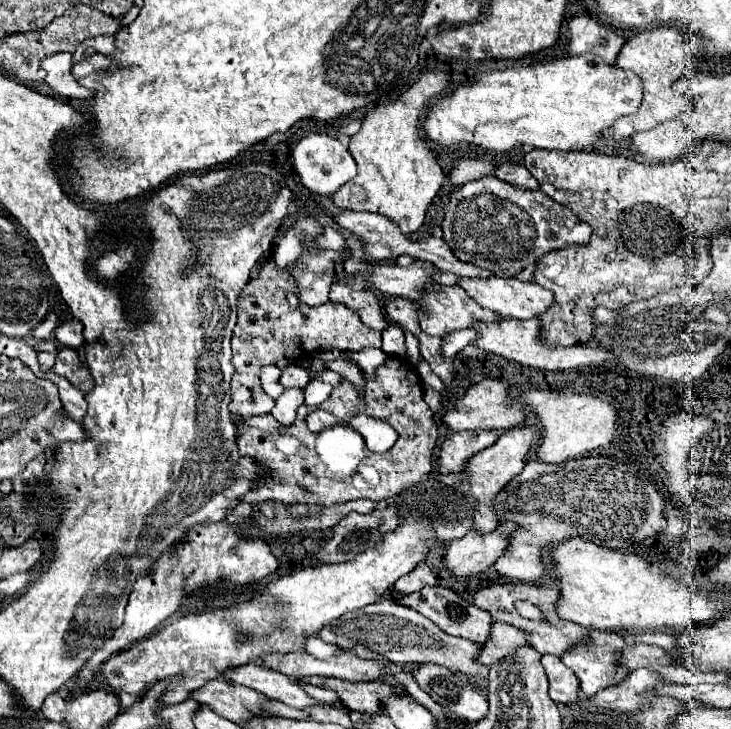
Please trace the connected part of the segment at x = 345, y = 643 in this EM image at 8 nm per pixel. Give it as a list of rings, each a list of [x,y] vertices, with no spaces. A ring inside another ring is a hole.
[[[388,598],[372,606],[366,606],[362,610],[350,612],[348,616],[340,616],[338,620],[332,620],[332,624],[326,624],[318,632],[318,638],[338,648],[352,648],[356,644],[362,644],[378,652],[380,656],[400,664],[402,662],[434,662],[434,664],[450,668],[452,672],[464,672],[476,678],[488,676],[488,666],[482,666],[476,662],[476,656],[480,652],[478,644],[464,638],[448,636],[446,632],[436,628],[436,624],[432,624],[426,616],[418,614],[416,610],[404,608]]]

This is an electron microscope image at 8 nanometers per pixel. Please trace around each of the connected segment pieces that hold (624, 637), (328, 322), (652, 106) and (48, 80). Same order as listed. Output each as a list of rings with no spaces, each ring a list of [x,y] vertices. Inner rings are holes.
[[[590,630],[586,644],[576,644],[574,648],[566,650],[560,658],[562,662],[572,668],[580,682],[580,690],[586,696],[592,696],[592,692],[598,692],[600,688],[606,688],[608,684],[618,684],[628,672],[624,668],[616,668],[616,656],[620,656],[620,648],[626,648],[628,644],[646,642],[646,644],[660,644],[660,646],[674,646],[676,636],[668,636],[662,632],[650,632],[650,634],[628,634],[628,632],[604,632],[604,630]]]
[[[266,260],[256,278],[252,278],[244,292],[240,294],[238,308],[238,324],[232,336],[232,402],[230,412],[238,418],[250,418],[268,414],[274,408],[274,400],[260,386],[260,368],[264,364],[274,364],[280,358],[288,358],[292,362],[310,360],[318,352],[318,348],[334,346],[338,350],[360,350],[364,346],[382,346],[382,334],[362,324],[360,316],[348,310],[344,304],[326,302],[316,308],[308,308],[300,304],[298,310],[288,306],[286,296],[296,294],[296,286],[288,280],[288,270],[278,270],[274,260]]]
[[[656,28],[656,30],[640,32],[634,38],[626,40],[624,48],[620,50],[620,54],[616,58],[616,66],[624,68],[624,70],[632,70],[634,74],[640,76],[640,80],[644,84],[644,98],[642,98],[642,104],[638,106],[638,110],[634,114],[620,116],[620,120],[616,120],[616,124],[606,128],[600,134],[600,142],[604,142],[604,144],[618,142],[618,140],[630,138],[632,134],[636,134],[640,130],[648,130],[660,122],[672,120],[672,116],[678,116],[686,108],[686,98],[674,94],[670,86],[678,78],[682,78],[688,68],[694,68],[698,64],[700,64],[700,58],[694,58],[694,56],[690,58],[690,54],[686,52],[684,36],[680,30]]]
[[[60,52],[60,54],[48,56],[40,62],[40,68],[46,72],[42,82],[46,86],[50,86],[56,94],[66,96],[66,98],[80,98],[80,100],[86,100],[92,96],[92,92],[88,92],[88,88],[82,88],[78,84],[78,80],[72,78],[72,74],[70,74],[72,54]]]

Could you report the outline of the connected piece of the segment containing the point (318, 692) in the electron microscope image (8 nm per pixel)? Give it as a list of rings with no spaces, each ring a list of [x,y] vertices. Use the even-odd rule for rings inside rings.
[[[294,677],[293,681],[298,684],[298,686],[302,687],[308,695],[323,704],[335,706],[339,703],[343,705],[342,701],[334,691],[312,686],[311,684],[304,684],[304,682],[302,682],[302,677]]]

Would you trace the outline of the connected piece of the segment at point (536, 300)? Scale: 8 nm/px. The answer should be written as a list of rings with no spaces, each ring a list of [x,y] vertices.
[[[488,276],[488,278],[460,278],[458,286],[462,286],[470,298],[474,298],[480,306],[496,312],[502,318],[532,318],[548,310],[548,306],[554,302],[554,294],[546,288],[540,288],[534,282],[522,282],[518,278],[500,278],[500,276]]]

